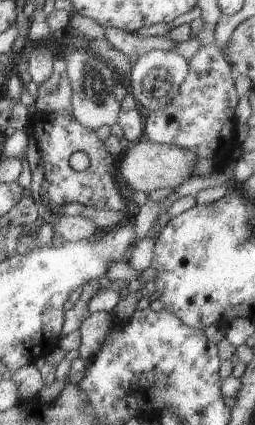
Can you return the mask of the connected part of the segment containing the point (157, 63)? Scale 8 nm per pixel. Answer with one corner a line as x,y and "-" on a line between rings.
151,50
141,55
130,71
132,92
130,95
148,111
155,112
165,108
176,95
180,84
186,79
189,63
174,51

